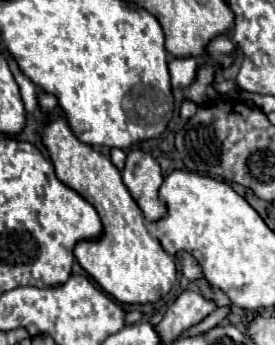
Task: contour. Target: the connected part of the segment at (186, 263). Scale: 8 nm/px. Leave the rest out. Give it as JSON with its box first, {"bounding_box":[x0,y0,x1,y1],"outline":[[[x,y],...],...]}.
{"bounding_box":[177,251,205,281],"outline":[[[179,251],[179,253],[177,253],[177,261],[181,263],[181,271],[183,271],[183,275],[185,275],[189,281],[201,281],[201,279],[205,279],[203,273],[201,273],[201,265],[199,265],[189,253]]]}

